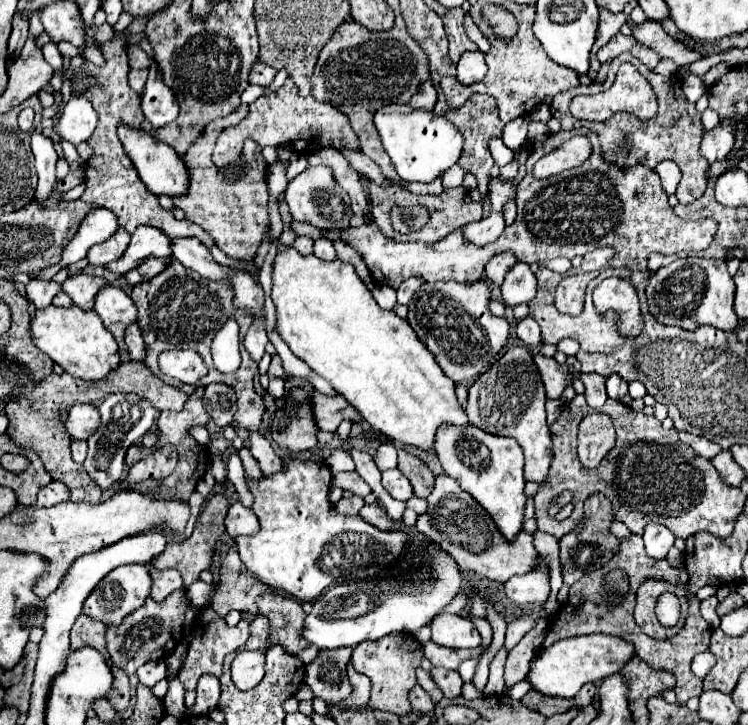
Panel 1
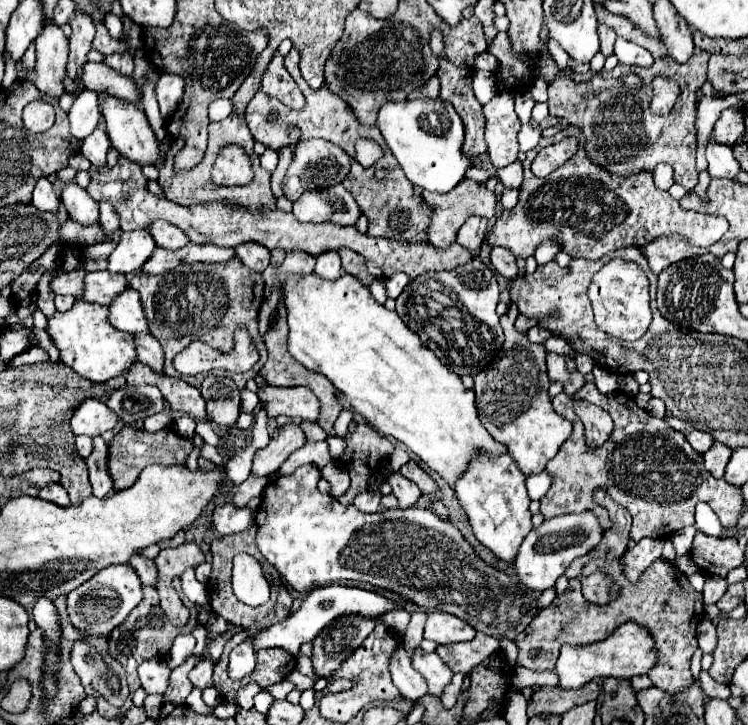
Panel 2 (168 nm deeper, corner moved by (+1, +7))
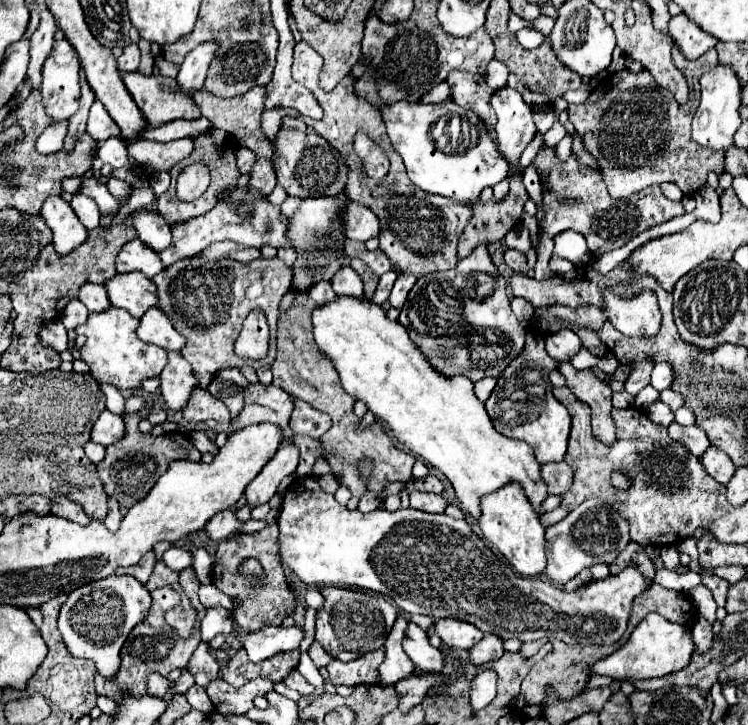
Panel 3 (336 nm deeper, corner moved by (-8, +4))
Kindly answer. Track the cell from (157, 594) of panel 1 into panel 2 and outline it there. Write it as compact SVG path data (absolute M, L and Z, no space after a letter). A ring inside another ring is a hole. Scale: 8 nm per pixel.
M134 555L130 559L130 567L136 571L138 579L144 583L144 585L156 585L156 565L152 559L146 559L146 557L140 557L140 555Z

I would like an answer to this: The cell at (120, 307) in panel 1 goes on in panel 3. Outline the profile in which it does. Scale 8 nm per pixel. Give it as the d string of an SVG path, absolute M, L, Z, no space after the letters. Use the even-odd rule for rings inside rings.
M151 308L143 314L137 326L137 338L175 352L181 350L185 342L185 338L171 326L169 318L159 308Z

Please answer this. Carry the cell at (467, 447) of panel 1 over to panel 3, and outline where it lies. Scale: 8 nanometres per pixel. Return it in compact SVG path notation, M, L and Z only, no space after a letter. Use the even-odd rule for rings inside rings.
M517 482L481 498L481 518L477 520L483 536L511 562L521 576L537 576L545 570L545 528L539 522L529 498Z

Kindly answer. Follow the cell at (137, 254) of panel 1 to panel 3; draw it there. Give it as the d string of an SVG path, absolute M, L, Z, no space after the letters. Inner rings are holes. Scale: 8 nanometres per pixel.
M139 238L133 242L127 242L117 256L117 272L121 272L121 274L139 270L147 278L153 278L163 268L165 266L163 266L163 262L159 262L159 254L155 254L155 250L151 250Z

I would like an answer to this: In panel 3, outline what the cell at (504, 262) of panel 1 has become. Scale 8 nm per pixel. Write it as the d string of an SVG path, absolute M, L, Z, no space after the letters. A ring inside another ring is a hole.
M505 250L505 264L517 274L527 274L527 258L517 250Z

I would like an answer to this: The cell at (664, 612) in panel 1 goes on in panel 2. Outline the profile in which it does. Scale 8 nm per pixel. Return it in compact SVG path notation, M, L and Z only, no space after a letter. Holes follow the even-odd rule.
M592 559L584 567L584 575L592 575L596 571L604 571L620 589L618 597L608 601L606 605L588 603L582 597L580 581L570 579L570 585L564 593L560 593L534 621L528 629L524 629L520 635L516 635L516 647L518 647L518 661L516 665L522 665L532 671L546 671L554 669L554 663L558 659L560 647L566 645L590 645L596 641L606 639L618 625L624 621L636 621L644 627L650 627L656 647L658 647L658 663L650 669L648 677L654 687L660 687L664 691L680 691L682 687L694 683L694 677L690 673L690 657L698 649L696 641L696 629L698 623L704 617L704 603L702 595L692 589L686 575L682 575L669 561L654 561L650 569L642 575L638 583L626 583L622 575L620 561L604 561L604 559ZM540 647L538 657L532 657L532 649Z

